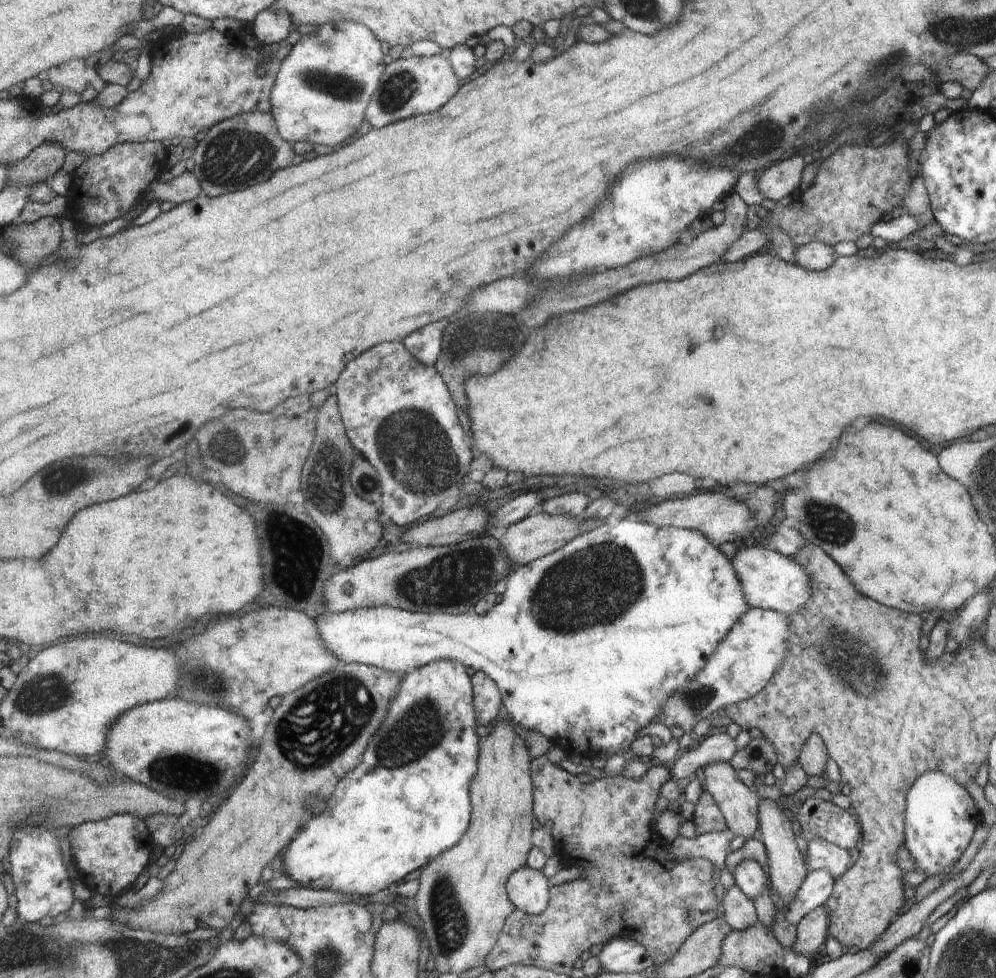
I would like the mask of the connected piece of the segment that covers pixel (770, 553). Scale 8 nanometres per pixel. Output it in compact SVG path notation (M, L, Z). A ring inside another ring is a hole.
M738 546L738 548L740 550L733 557L734 568L743 584L743 590L750 608L759 607L760 609L776 610L776 612L787 616L804 610L804 606L811 600L813 595L813 581L808 572L794 558L784 556L781 552L773 550L771 547Z

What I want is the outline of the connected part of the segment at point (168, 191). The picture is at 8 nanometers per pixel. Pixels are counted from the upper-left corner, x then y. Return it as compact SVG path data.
M186 171L166 183L156 181L146 194L149 201L172 201L181 205L205 194L202 181L194 171Z

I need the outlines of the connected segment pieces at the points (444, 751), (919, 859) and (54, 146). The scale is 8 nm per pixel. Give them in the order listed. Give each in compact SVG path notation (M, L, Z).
M442 660L442 662L434 662L432 664L428 664L424 667L420 667L418 670L408 671L407 674L401 676L400 680L400 689L399 696L396 696L395 699L392 700L392 704L390 704L390 708L392 708L392 712L388 712L388 720L384 720L384 728L380 728L380 736L378 736L378 732L376 732L376 736L372 738L372 744L368 744L368 752L364 752L364 760L352 770L352 772L348 772L348 776L344 776L344 780L340 780L340 788L336 788L336 792L329 799L324 807L324 810L318 814L318 816L314 816L314 818L310 818L307 824L304 826L304 829L296 838L294 838L281 852L282 854L282 862L284 862L284 875L288 877L290 880L293 880L303 888L310 888L315 890L334 890L334 892L344 892L344 894L350 894L350 896L354 894L362 895L366 894L366 896L370 896L370 894L376 894L376 892L384 891L390 884L394 885L394 882L400 882L406 874L410 874L412 870L417 870L418 868L422 868L422 866L426 866L426 864L431 863L436 856L452 849L453 847L460 842L460 838L464 836L464 832L468 829L470 820L471 820L471 802L470 802L470 782L472 782L472 778L474 778L474 774L476 774L476 760L478 760L478 736L476 736L476 718L474 718L474 684L470 684L470 676L466 674L466 667L464 667L460 662L456 662L454 660Z
M940 770L928 771L911 788L907 796L906 811L906 840L904 846L910 851L916 862L916 871L926 872L928 876L942 874L944 868L952 866L968 848L972 840L972 826L968 826L968 804L970 804L970 794L964 792L964 788L958 786L958 781L954 780L947 773Z
M57 142L36 148L28 158L10 168L6 187L32 186L46 181L60 171L68 150Z

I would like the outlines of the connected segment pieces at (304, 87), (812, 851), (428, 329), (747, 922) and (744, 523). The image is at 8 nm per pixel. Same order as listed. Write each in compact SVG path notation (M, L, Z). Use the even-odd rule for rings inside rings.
M358 22L325 23L315 32L302 36L294 46L276 76L276 84L271 94L272 111L278 134L291 144L312 143L328 144L338 147L350 138L360 122L374 94L382 85L384 54L382 44L364 24Z
M814 838L808 844L807 871L828 870L836 880L850 868L850 860L852 856L848 850L828 843L824 838Z
M449 319L430 323L408 335L402 342L420 362L434 367L442 354L443 332L449 323Z
M736 884L726 890L722 906L724 920L728 921L732 930L746 930L757 922L754 902L748 896L744 896L744 892Z
M707 491L696 496L676 497L653 503L641 512L641 519L660 527L676 527L701 532L713 545L734 542L736 536L744 538L755 524L754 513L740 498L730 498L722 493Z

